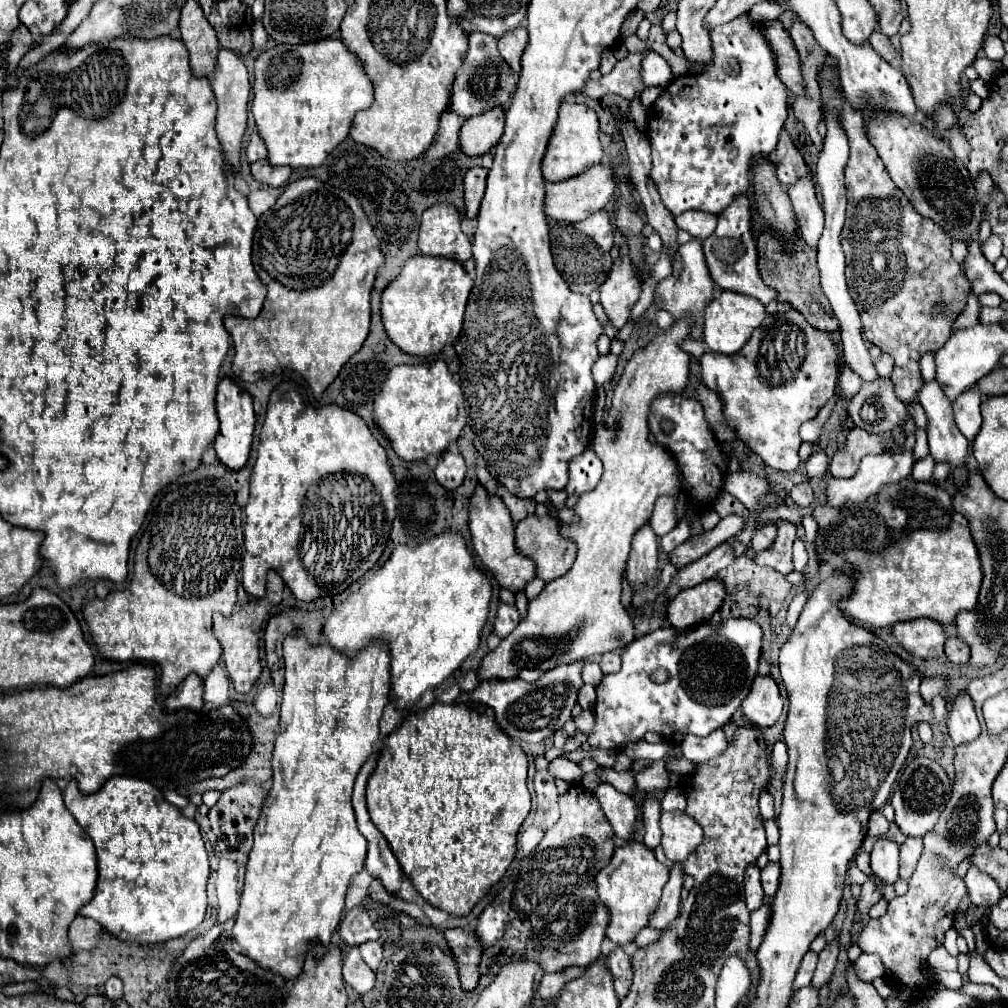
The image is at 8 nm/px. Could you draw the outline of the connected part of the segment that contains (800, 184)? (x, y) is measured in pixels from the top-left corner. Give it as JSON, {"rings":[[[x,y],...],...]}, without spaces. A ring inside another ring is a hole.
{"rings":[[[799,178],[793,186],[787,186],[789,200],[799,218],[803,240],[809,246],[817,246],[823,232],[823,210],[815,196],[815,186],[811,178]]]}

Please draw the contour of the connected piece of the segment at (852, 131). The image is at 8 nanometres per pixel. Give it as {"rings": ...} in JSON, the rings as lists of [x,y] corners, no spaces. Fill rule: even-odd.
{"rings":[[[841,92],[841,102],[845,102],[845,114],[841,114],[841,126],[849,140],[849,160],[845,166],[845,188],[847,188],[847,218],[841,232],[841,248],[847,258],[845,278],[849,286],[849,294],[855,300],[855,306],[861,314],[861,330],[865,340],[879,346],[893,360],[891,382],[895,386],[895,396],[899,400],[917,400],[917,390],[921,388],[921,372],[919,360],[925,352],[937,352],[947,338],[951,336],[955,318],[963,312],[967,304],[967,296],[971,292],[971,282],[965,276],[965,262],[955,262],[951,256],[951,238],[929,218],[921,218],[917,210],[913,210],[901,190],[897,190],[895,182],[889,178],[885,164],[881,162],[877,150],[869,144],[863,116],[859,110],[849,106],[847,98]],[[937,302],[945,302],[949,306],[947,314],[935,314],[933,306]]]}

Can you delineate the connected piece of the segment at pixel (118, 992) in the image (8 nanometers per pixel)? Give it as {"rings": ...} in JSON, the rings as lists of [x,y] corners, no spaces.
{"rings":[[[113,976],[113,978],[109,978],[105,982],[105,996],[109,1000],[113,1000],[113,1002],[117,1002],[117,1000],[123,998],[123,982],[117,976]]]}

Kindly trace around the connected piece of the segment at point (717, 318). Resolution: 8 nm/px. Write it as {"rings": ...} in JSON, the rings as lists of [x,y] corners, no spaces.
{"rings":[[[721,292],[711,304],[705,308],[705,328],[703,328],[703,342],[709,350],[717,350],[723,354],[735,354],[741,346],[749,340],[751,332],[763,322],[767,316],[763,304],[751,296],[743,296],[737,292]]]}

